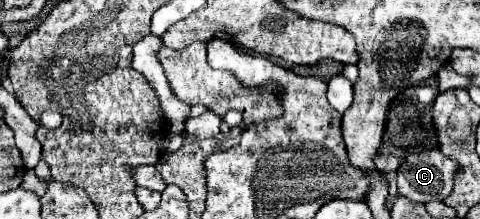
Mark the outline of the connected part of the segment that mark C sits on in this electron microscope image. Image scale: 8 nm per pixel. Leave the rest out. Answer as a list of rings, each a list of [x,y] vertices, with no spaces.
[[[426,150],[402,160],[396,172],[398,190],[414,202],[444,200],[452,192],[452,176],[458,164],[440,150]]]

